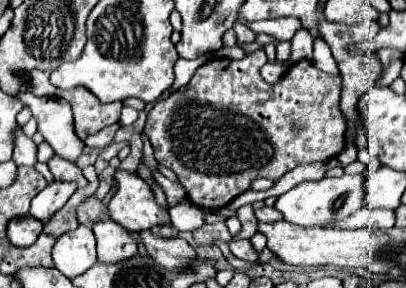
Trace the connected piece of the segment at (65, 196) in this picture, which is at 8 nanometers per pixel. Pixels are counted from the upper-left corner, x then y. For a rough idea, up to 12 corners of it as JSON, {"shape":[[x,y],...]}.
{"shape":[[49,184],[31,200],[45,224],[75,194],[75,184]]}

